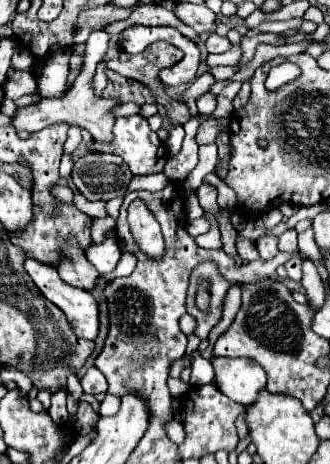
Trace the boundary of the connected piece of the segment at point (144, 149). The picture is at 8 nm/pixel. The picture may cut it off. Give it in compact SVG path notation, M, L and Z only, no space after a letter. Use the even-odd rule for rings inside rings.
M139 115L117 117L113 137L115 139L111 145L99 145L93 141L89 143L89 149L101 153L115 153L123 157L133 175L163 171L169 153L165 143L157 137L157 133L149 129L147 119Z

